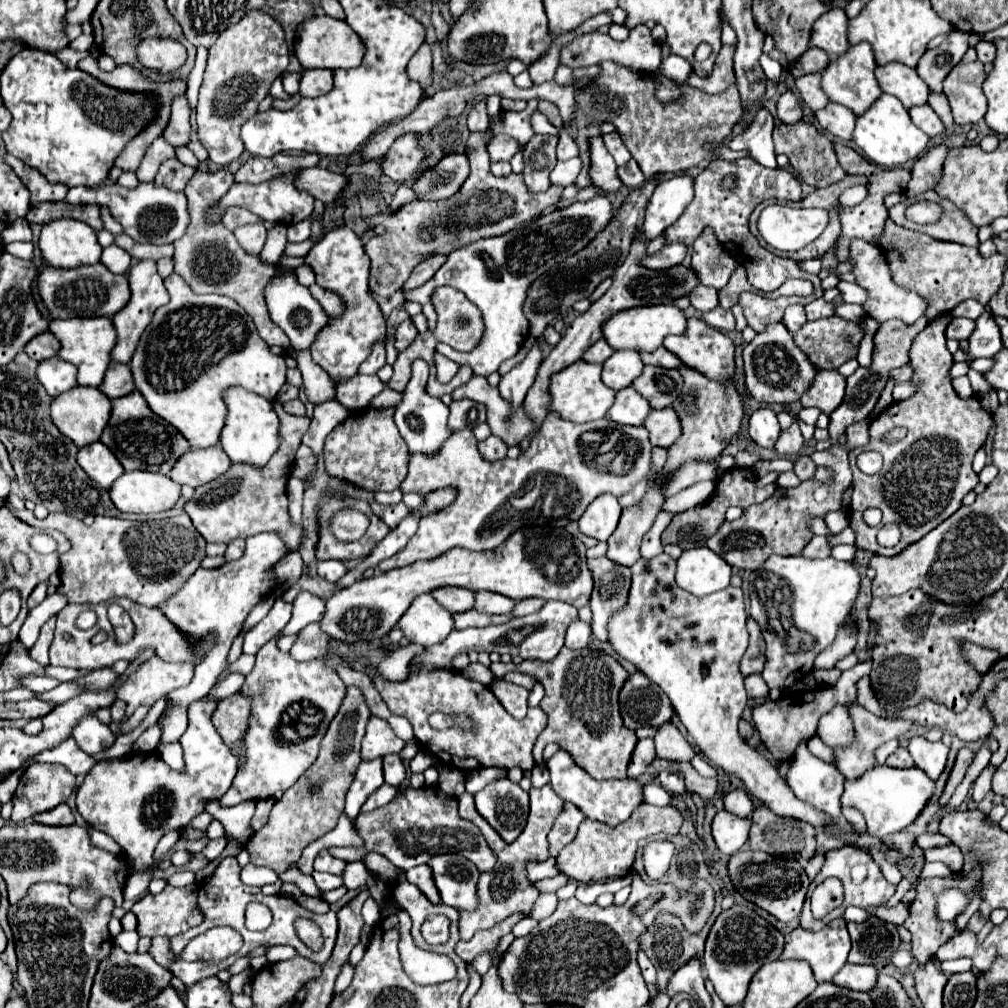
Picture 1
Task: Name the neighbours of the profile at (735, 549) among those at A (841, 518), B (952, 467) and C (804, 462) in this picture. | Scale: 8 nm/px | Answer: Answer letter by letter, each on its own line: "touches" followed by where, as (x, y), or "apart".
A: touches (830, 511)
B: touches (848, 461)
C: touches (813, 461)

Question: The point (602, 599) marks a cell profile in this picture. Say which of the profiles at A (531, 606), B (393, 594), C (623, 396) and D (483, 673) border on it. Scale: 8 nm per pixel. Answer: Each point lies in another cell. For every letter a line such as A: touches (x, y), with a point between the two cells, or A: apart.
A: apart
B: touches (593, 580)
C: apart
D: apart

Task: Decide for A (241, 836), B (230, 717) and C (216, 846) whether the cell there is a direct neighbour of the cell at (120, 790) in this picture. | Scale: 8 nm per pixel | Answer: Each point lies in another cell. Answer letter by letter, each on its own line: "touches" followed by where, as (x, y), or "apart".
A: touches (209, 802)
B: touches (219, 733)
C: apart

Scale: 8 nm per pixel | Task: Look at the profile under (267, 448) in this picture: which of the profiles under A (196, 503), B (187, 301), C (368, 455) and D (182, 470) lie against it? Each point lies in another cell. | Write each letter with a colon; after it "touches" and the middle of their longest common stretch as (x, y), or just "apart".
A: touches (277, 448)
B: touches (226, 405)
C: apart
D: touches (226, 453)

